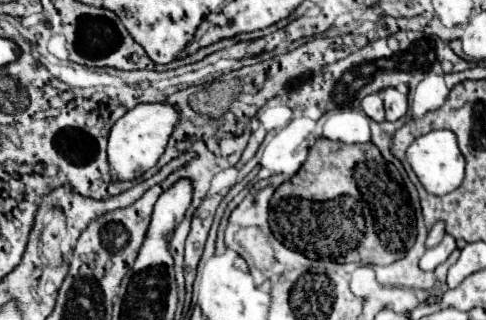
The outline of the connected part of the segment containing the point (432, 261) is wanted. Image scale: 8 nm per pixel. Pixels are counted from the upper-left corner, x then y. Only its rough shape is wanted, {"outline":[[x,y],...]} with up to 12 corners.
{"outline":[[444,235],[440,245],[424,253],[422,269],[434,271],[456,247],[454,237]]}

